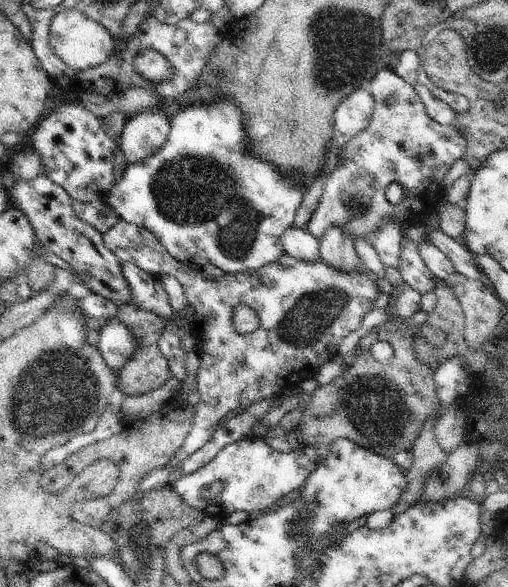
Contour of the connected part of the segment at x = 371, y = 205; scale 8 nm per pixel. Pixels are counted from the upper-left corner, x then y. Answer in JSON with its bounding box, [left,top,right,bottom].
[306,68,467,294]

